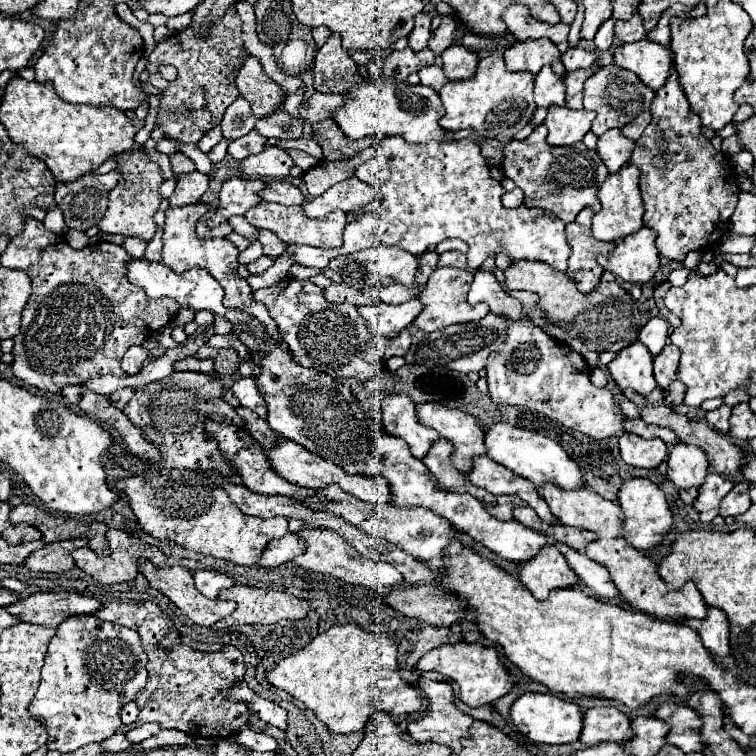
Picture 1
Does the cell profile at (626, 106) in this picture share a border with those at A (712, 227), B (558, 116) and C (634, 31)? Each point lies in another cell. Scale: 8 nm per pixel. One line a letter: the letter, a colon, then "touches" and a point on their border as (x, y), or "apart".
A: touches (651, 100)
B: touches (593, 113)
C: apart

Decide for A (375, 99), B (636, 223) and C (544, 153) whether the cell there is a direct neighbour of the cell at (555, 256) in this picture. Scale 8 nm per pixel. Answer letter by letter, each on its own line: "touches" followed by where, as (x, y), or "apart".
A: touches (416, 143)
B: apart
C: touches (546, 209)

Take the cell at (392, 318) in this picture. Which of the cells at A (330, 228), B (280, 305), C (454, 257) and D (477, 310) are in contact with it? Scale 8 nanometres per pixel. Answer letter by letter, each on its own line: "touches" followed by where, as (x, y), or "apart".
A: apart
B: touches (364, 321)
C: apart
D: touches (420, 311)

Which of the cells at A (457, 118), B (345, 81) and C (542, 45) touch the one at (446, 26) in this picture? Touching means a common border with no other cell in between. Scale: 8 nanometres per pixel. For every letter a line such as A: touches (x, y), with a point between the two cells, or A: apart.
A: apart
B: apart
C: apart

